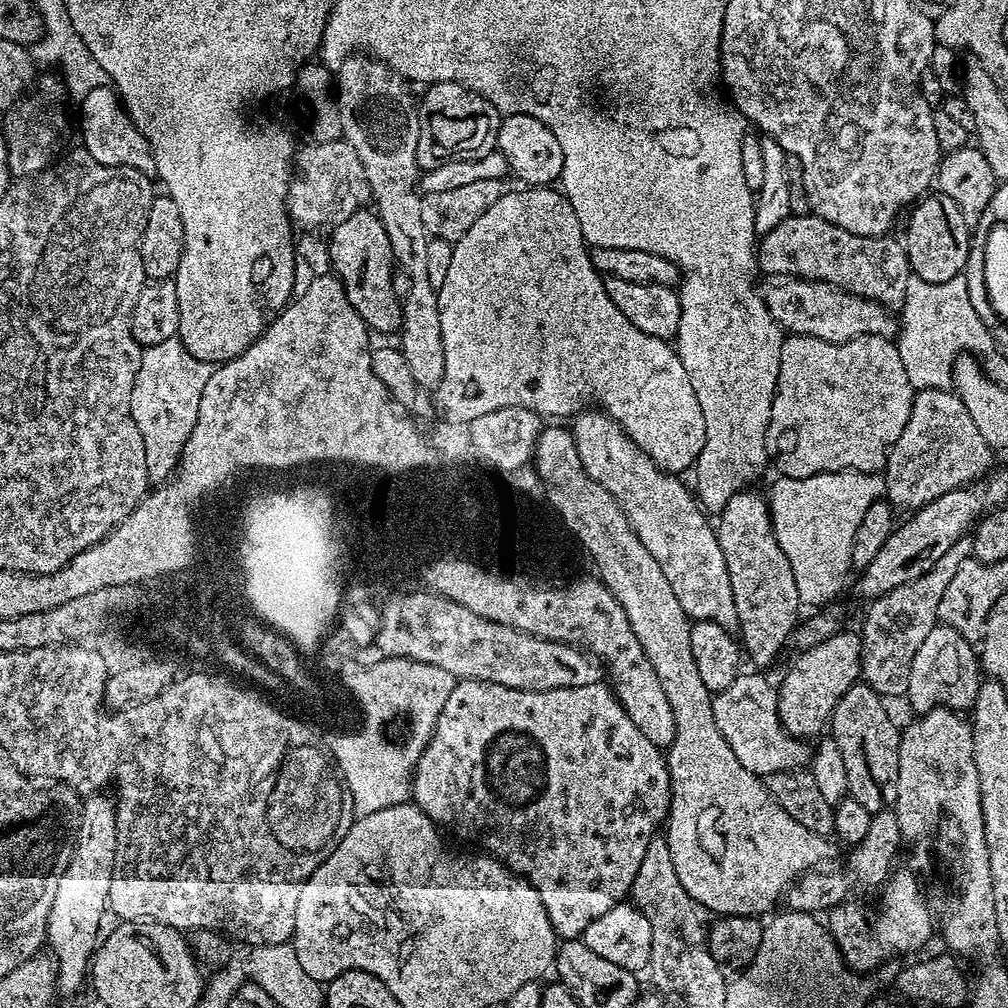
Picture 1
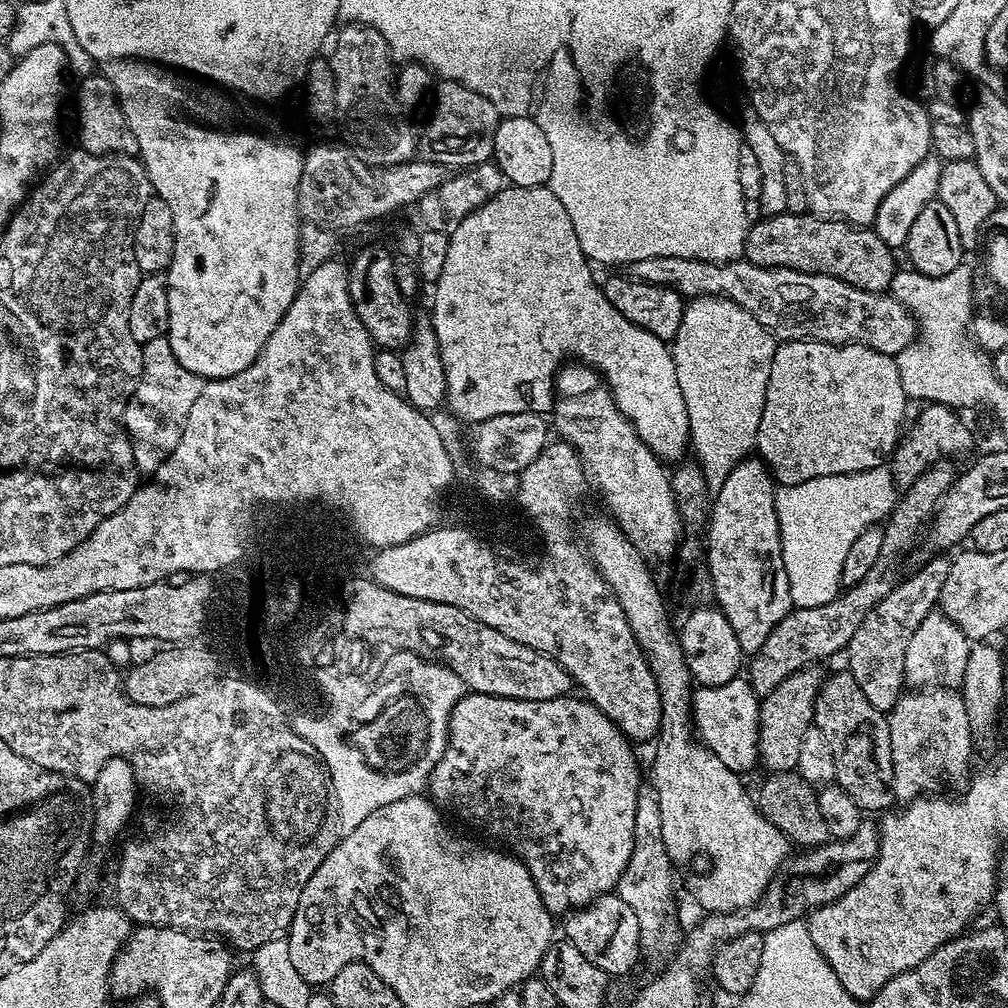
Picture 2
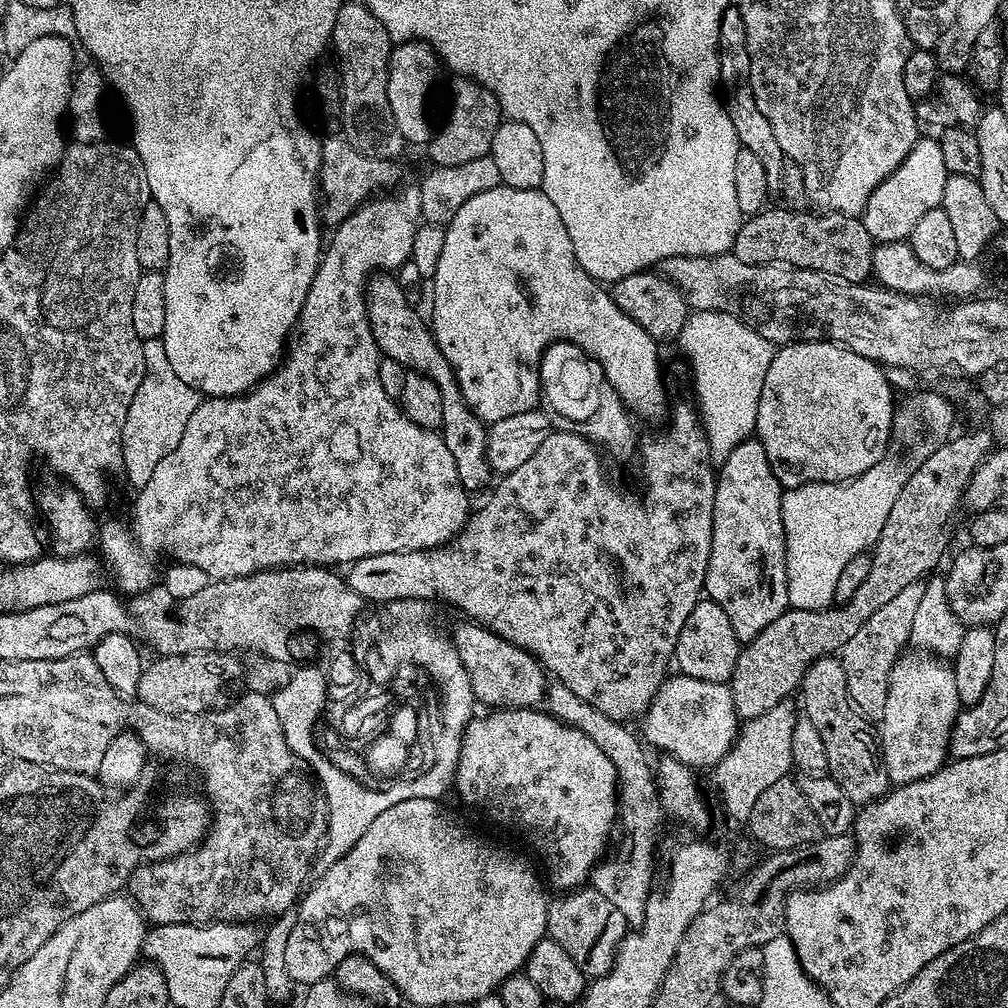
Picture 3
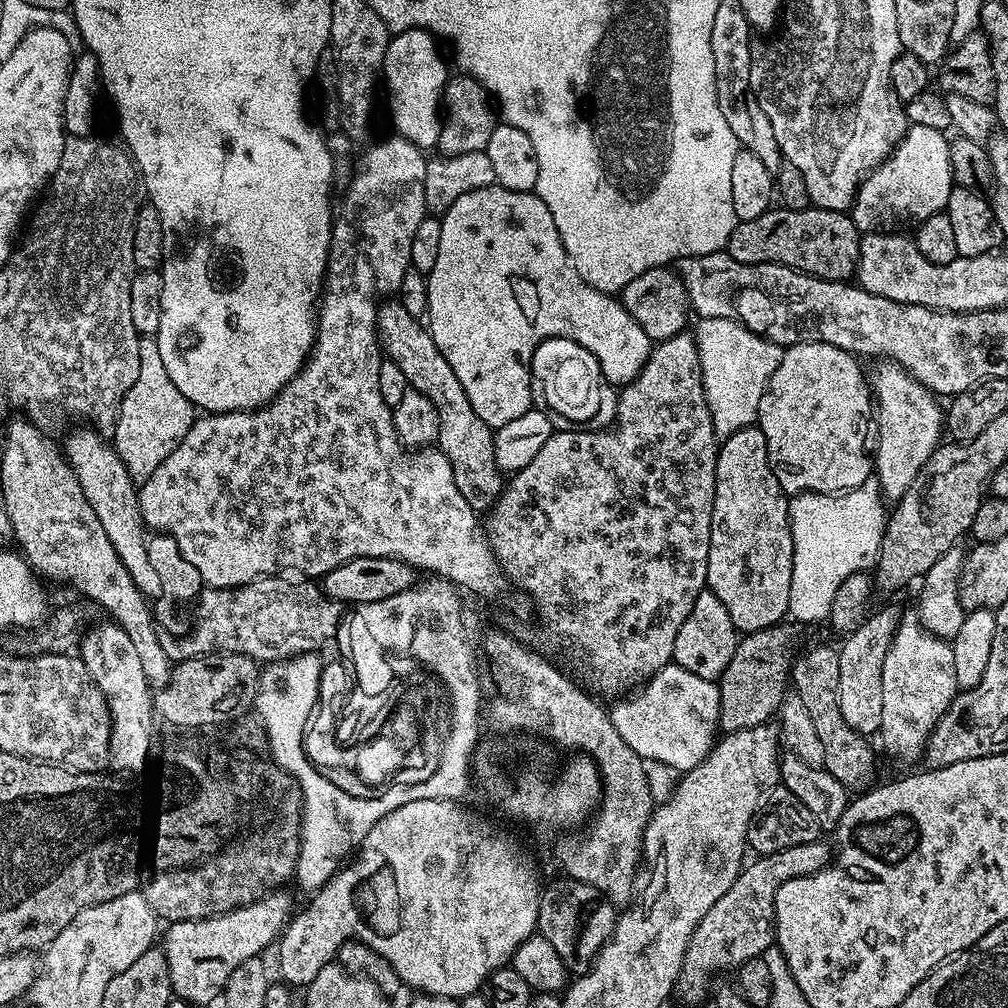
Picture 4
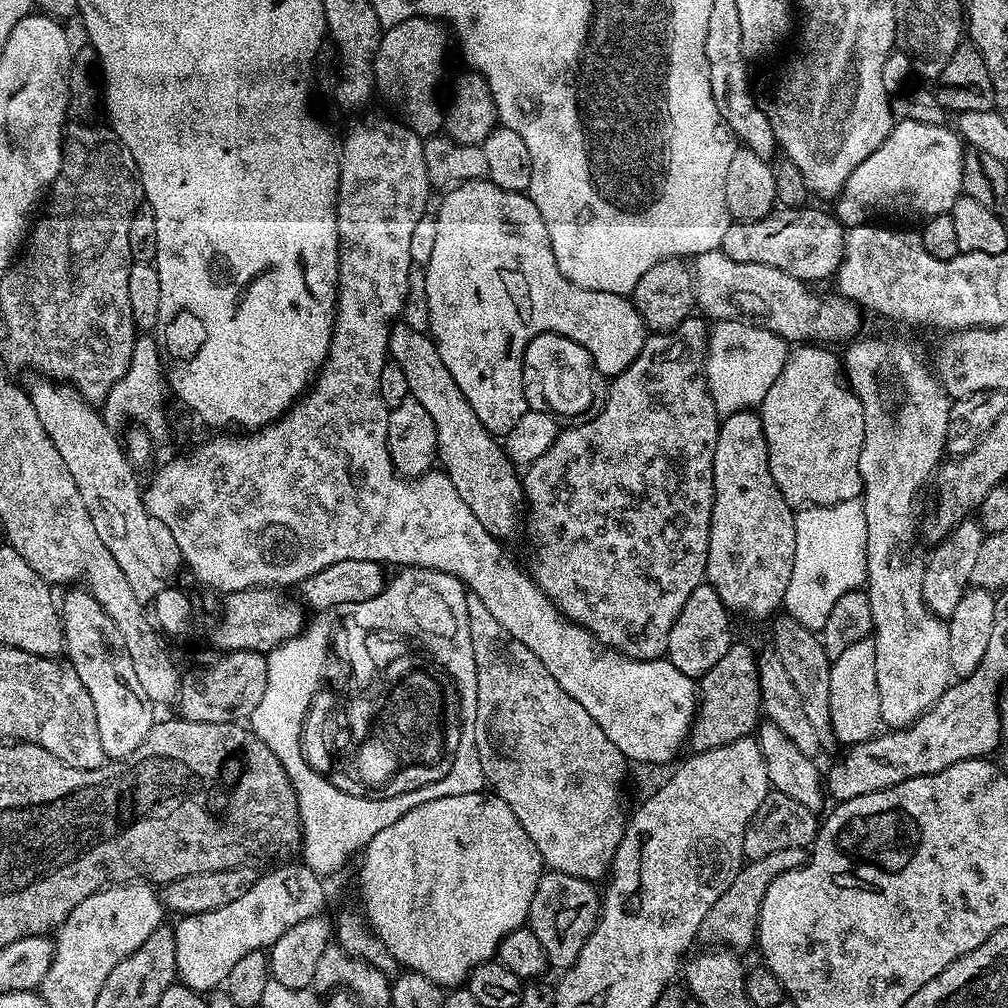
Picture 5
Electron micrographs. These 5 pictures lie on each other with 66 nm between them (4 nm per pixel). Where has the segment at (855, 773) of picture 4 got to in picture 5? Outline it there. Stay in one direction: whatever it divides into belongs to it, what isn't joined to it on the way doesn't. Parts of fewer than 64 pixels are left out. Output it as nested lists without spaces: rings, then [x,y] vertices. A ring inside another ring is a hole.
[[[787,614],[777,615],[771,624],[773,644],[771,647],[782,662],[782,670],[786,670],[790,682],[794,682],[794,690],[798,690],[798,698],[802,698],[802,706],[810,717],[814,731],[818,734],[821,749],[837,747],[838,741],[835,734],[832,733],[832,723],[830,722],[832,660],[828,658],[826,650],[823,648],[821,637],[806,626],[802,626],[802,622],[798,622],[793,616]]]

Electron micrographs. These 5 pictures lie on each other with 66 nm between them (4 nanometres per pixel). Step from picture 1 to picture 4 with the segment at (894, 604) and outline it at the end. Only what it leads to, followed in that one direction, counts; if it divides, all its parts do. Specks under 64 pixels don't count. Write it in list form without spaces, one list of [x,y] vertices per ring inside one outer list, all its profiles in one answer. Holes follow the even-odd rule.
[[[890,609],[881,612],[873,611],[866,620],[853,632],[849,632],[844,645],[839,645],[840,661],[838,662],[838,706],[842,710],[842,718],[850,727],[861,734],[876,734],[880,731],[882,722],[882,662],[886,662],[886,650],[890,646],[892,636],[896,632],[898,616]]]

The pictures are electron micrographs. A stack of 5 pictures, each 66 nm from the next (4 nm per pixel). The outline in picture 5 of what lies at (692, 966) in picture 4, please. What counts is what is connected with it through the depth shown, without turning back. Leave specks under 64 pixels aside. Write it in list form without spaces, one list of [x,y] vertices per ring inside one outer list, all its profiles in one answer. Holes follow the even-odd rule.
[[[795,848],[794,850],[778,850],[775,854],[768,854],[766,858],[748,860],[741,868],[738,878],[730,882],[726,894],[722,894],[722,898],[718,898],[714,906],[710,906],[710,914],[706,914],[700,927],[700,936],[703,939],[713,940],[713,945],[723,946],[729,950],[753,947],[756,944],[756,927],[762,898],[766,898],[766,890],[770,882],[774,882],[774,878],[778,878],[784,872],[801,868],[805,859],[805,849]]]

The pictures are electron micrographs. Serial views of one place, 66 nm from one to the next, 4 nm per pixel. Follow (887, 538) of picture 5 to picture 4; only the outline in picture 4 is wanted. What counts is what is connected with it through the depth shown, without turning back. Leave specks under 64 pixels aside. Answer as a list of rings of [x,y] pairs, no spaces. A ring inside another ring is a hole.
[[[883,358],[877,359],[873,364],[876,365],[872,369],[869,367],[866,375],[874,401],[874,479],[879,484],[881,493],[889,501],[895,502],[908,489],[910,482],[918,478],[918,470],[926,466],[930,454],[934,454],[934,450],[941,443],[940,432],[942,436],[946,416],[942,411],[941,401],[929,392],[926,386],[922,386],[922,382],[914,379],[901,364]],[[915,615],[901,619],[896,626],[890,646],[886,650],[886,662],[882,662],[882,722],[879,739],[884,739],[884,748],[892,756],[917,756],[928,746],[928,735],[942,718],[957,694],[954,674],[954,650],[951,643],[941,636],[930,634],[920,625]]]

